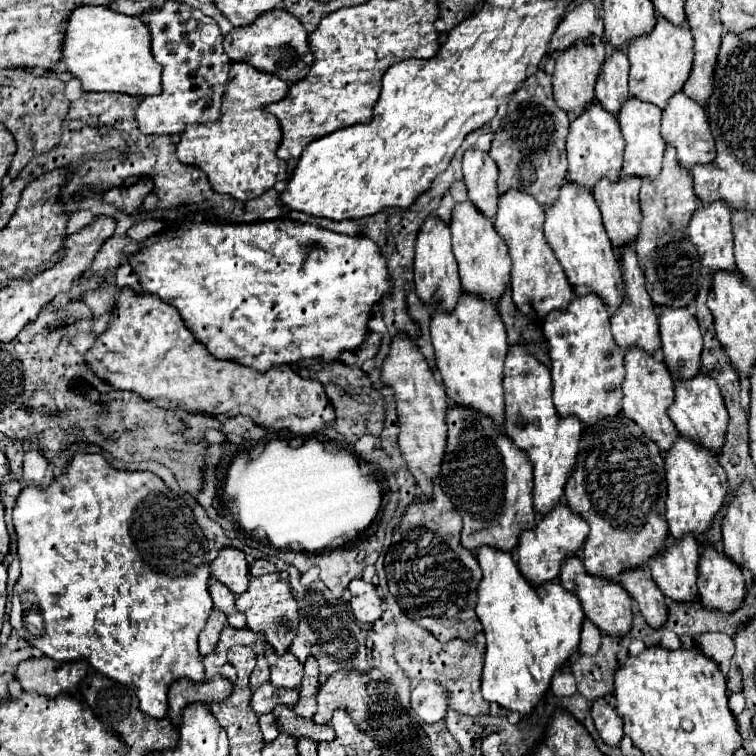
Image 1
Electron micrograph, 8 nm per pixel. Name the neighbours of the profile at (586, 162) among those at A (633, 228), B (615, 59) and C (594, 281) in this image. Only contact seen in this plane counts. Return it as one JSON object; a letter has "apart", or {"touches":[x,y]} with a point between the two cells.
{"A":{"touches":[607,179]},"B":{"touches":[605,109]},"C":{"touches":[579,186]}}

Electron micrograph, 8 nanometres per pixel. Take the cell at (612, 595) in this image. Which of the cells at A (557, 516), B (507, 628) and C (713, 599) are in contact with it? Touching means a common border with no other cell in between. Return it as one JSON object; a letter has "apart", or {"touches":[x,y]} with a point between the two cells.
{"A":{"touches":[563,564]},"B":{"touches":[574,596]},"C":"apart"}

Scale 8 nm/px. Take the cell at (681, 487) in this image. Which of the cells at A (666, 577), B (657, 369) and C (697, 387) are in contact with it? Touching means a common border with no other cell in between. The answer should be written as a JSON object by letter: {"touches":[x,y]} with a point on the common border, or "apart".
{"A":{"touches":[683,536]},"B":{"touches":[671,445]},"C":{"touches":[697,444]}}

